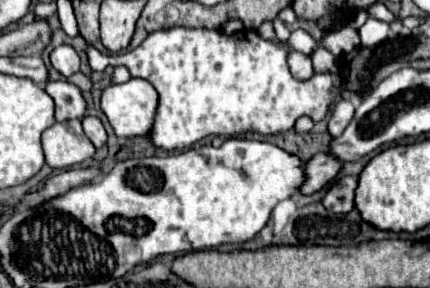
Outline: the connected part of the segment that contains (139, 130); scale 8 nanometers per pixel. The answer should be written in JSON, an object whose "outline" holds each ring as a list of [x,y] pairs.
{"outline":[[[131,78],[123,84],[109,84],[101,92],[101,110],[121,138],[147,136],[153,126],[157,92],[147,80]]]}

